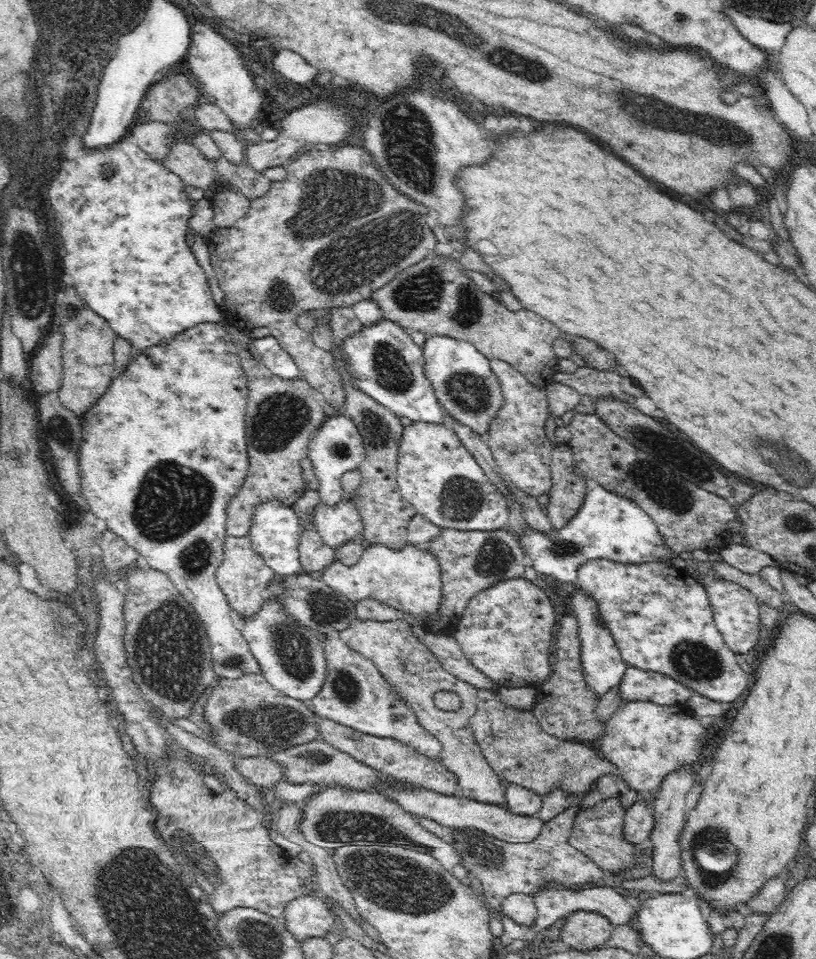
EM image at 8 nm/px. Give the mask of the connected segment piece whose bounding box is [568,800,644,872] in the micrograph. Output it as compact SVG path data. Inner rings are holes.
M619 800L600 801L600 804L596 804L592 810L575 815L574 826L571 827L568 842L590 857L600 869L621 872L623 868L626 868L626 864L630 864L634 860L634 855L639 856L636 853L644 849L644 847L636 848L634 843L624 837L625 812L625 807Z

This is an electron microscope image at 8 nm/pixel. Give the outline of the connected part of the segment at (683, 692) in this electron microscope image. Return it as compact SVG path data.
M631 666L619 685L621 702L652 702L660 706L684 705L694 694L668 675L637 670Z

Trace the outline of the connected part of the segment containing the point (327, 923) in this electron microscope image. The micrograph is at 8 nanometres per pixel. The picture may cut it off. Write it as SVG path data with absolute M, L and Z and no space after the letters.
M309 895L298 897L288 904L284 919L296 939L302 941L312 937L335 936L336 916L327 900Z

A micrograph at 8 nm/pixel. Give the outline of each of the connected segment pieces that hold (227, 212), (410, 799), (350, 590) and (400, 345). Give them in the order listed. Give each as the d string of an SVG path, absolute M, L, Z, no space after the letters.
M225 188L216 193L211 199L214 209L214 223L217 227L230 228L238 219L247 214L251 200L239 190Z
M382 786L379 792L384 792L386 796L396 801L402 808L413 813L417 818L425 817L439 822L448 828L462 830L463 827L469 827L470 830L480 830L488 836L493 836L504 842L522 844L534 842L542 832L542 826L545 822L540 817L520 816L506 810L504 806L490 805L482 802L470 800L462 795L446 796L438 794L424 787L411 788L385 788Z
M382 543L366 544L365 550L357 565L348 567L336 560L323 570L322 581L338 594L348 597L351 601L358 603L366 599L378 600L398 612L406 612L414 619L415 625L440 625L441 602L443 598L442 575L439 562L429 549L423 546L408 543L401 549L392 549Z
M380 319L344 342L348 355L348 369L354 375L354 383L392 413L406 416L413 422L446 424L443 406L438 402L435 388L428 381L423 350L412 341L395 322Z

